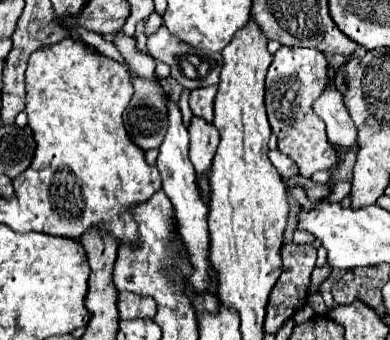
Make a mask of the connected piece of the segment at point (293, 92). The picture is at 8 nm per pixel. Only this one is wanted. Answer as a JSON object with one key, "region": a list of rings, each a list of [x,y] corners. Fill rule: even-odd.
{"region":[[[281,47],[273,55],[273,63],[267,73],[267,93],[265,107],[271,123],[271,131],[277,135],[277,149],[295,161],[299,177],[309,179],[317,171],[329,171],[337,165],[337,153],[327,141],[325,123],[321,117],[315,117],[313,103],[329,85],[327,59],[317,49],[305,47]]]}

